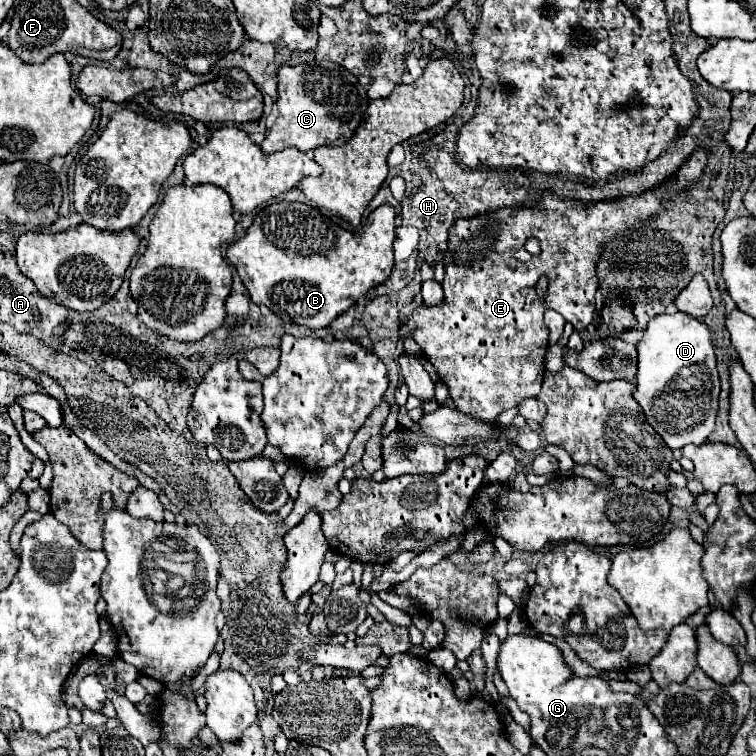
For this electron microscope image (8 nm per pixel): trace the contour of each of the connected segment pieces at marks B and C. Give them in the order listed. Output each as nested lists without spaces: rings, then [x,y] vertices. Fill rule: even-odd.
[[[282,200],[262,208],[246,236],[228,246],[226,256],[236,266],[254,304],[268,306],[284,322],[318,330],[344,314],[370,288],[390,278],[395,218],[395,209],[382,204],[354,236],[316,208]]]
[[[282,66],[278,70],[278,118],[266,132],[260,144],[262,152],[280,152],[284,148],[298,148],[302,152],[316,146],[342,146],[358,128],[366,114],[368,96],[362,84],[346,68],[310,68],[310,66]]]

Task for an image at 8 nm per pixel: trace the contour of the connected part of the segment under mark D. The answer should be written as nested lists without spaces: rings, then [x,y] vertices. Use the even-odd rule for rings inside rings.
[[[674,312],[650,320],[636,346],[638,372],[634,400],[644,410],[646,422],[672,450],[682,450],[686,444],[702,446],[714,432],[720,380],[710,336],[702,320]]]

